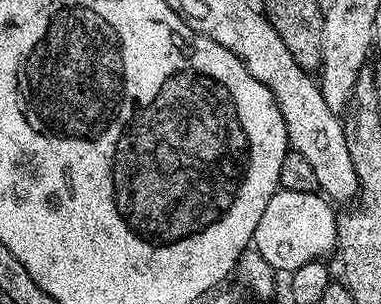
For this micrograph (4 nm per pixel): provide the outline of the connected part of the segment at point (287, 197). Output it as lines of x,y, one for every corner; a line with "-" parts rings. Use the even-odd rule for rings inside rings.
279,189
273,199
269,199
257,223
253,249
283,275
290,275
297,267
305,267
305,263
310,261
326,258
326,253
334,254
337,249
337,213
331,208
332,202
318,192

